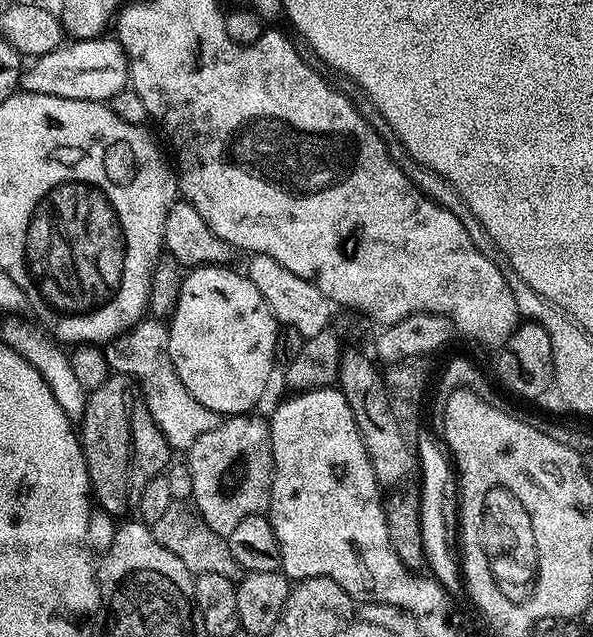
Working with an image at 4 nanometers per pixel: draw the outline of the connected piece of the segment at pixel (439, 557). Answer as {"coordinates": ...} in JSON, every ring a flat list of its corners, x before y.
{"coordinates":[[428,437,421,438,418,448,418,467,420,463,420,475,422,480,420,483,420,520,422,521,422,541,424,542,424,558,426,560,427,570,434,576,436,582,443,585,444,590,449,593,455,593,456,590,461,590,462,587,462,571,458,566,458,559,452,556,452,551,448,548,448,527,444,524,444,498,448,495,448,467,450,471,450,459,442,450,441,444]]}

